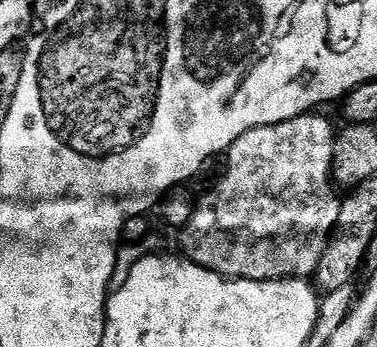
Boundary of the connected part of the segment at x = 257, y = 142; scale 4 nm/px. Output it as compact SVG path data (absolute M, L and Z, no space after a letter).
M308 112L297 116L293 120L285 120L281 124L258 126L241 135L227 149L225 169L222 178L219 179L219 183L212 190L206 191L196 201L193 220L189 220L189 224L183 226L181 231L181 237L183 237L182 253L190 258L191 261L197 263L201 268L217 272L220 276L228 280L244 278L250 282L274 282L281 278L310 279L314 275L317 264L321 264L321 256L325 252L328 242L331 240L331 235L335 233L335 225L337 224L337 216L339 215L341 194L331 177L336 133L336 127L331 127L329 119L322 118L319 112Z

